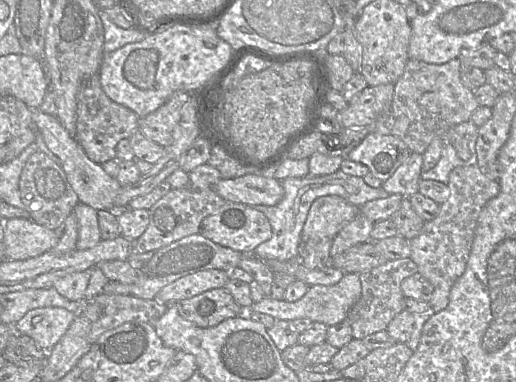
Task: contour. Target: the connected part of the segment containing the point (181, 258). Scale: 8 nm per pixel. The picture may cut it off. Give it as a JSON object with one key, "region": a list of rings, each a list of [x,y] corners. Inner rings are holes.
{"region":[[[200,233],[193,234],[155,251],[149,261],[137,270],[136,281],[132,284],[108,281],[103,288],[103,293],[131,295],[146,300],[156,299],[163,287],[186,275],[211,269],[229,273],[232,269],[239,267],[244,255],[241,252],[216,244]]]}

